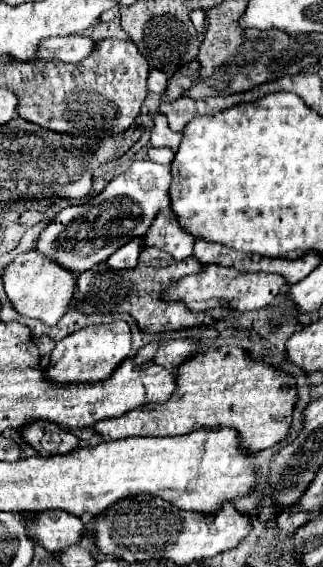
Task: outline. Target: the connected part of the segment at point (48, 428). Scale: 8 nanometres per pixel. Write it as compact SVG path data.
M34 421L30 425L24 425L20 431L22 439L42 455L70 453L80 445L80 439L74 433L48 421Z

